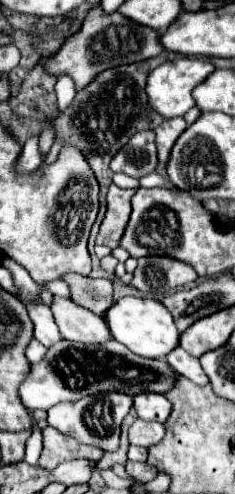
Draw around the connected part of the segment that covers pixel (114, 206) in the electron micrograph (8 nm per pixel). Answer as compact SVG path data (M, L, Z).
M117 185L109 187L107 213L103 217L103 223L101 223L99 235L97 235L99 245L107 245L111 249L115 249L119 245L119 239L121 239L123 229L131 215L133 193L135 193L133 189L119 189Z

